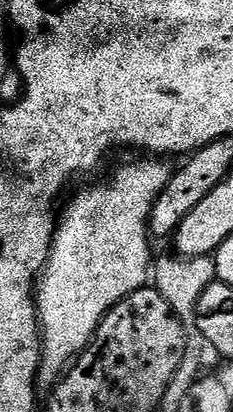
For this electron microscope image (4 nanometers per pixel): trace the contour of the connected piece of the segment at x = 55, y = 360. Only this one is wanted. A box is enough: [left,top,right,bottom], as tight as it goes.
[37,158,173,386]

